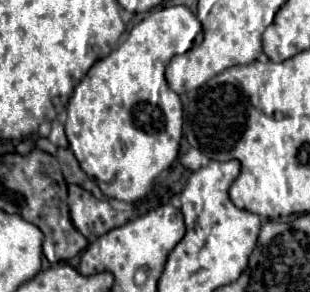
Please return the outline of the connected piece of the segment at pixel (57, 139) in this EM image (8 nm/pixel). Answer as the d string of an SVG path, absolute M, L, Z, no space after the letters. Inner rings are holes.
M54 121L51 125L51 132L48 139L56 146L61 146L63 148L68 147L68 141L65 135L64 126L58 121Z

